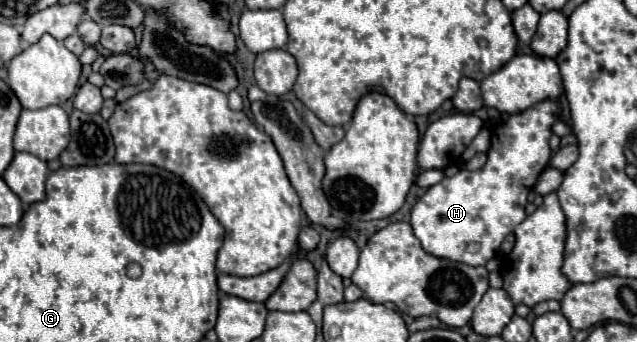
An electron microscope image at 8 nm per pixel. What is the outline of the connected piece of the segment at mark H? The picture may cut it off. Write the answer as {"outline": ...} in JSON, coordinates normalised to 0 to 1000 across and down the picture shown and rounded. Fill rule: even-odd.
{"outline":[[[852,289],[818,330],[796,336],[786,360],[774,371],[774,389],[771,389],[774,418],[765,447],[765,477],[752,500],[724,494],[717,512],[699,518],[692,535],[670,553],[670,564],[645,611],[645,658],[648,658],[651,693],[661,705],[670,740],[683,751],[708,757],[708,763],[724,763],[733,775],[761,775],[768,757],[780,746],[790,699],[799,681],[805,681],[805,670],[824,640],[827,570],[865,465],[865,436],[862,436],[862,401],[868,395],[865,371],[881,348],[881,325],[884,319],[878,295]],[[739,705],[752,711],[752,728],[746,740],[733,728]]]}

